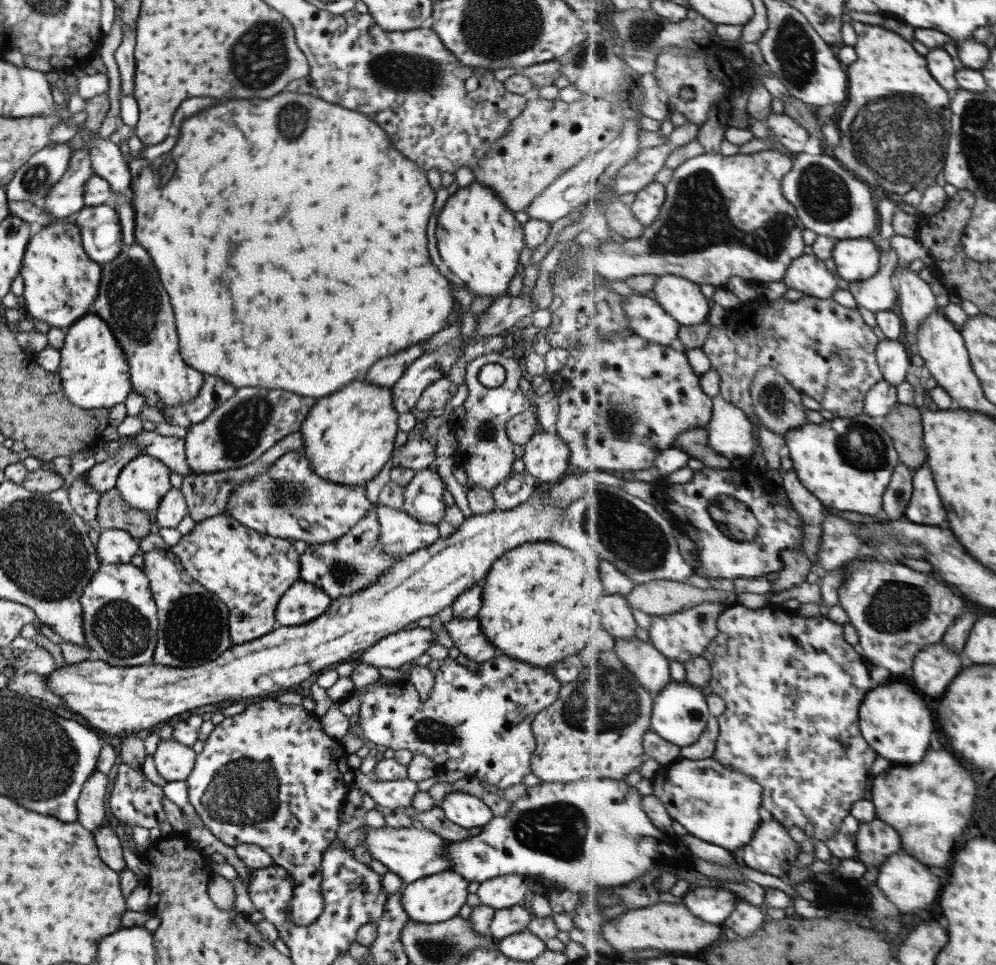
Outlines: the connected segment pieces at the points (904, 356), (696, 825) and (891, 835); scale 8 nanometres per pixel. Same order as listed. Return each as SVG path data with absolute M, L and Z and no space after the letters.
M883 339L878 344L877 355L885 379L895 386L905 382L907 370L911 368L911 354L901 342Z
M683 757L661 765L652 778L654 794L667 807L673 820L687 828L689 834L723 846L727 850L746 847L761 825L763 787L743 772L735 772L714 757L691 760Z
M879 818L860 824L856 845L860 850L857 859L865 866L881 866L891 855L903 850L899 832Z

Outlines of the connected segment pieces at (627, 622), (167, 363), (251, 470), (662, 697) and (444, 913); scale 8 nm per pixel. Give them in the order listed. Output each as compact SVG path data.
M609 594L603 599L604 629L615 638L616 642L631 640L637 632L638 621L631 612L630 601L626 595Z
M135 242L130 245L122 244L115 258L109 264L101 266L99 294L93 302L93 306L89 308L89 312L97 314L111 328L113 336L117 338L127 361L131 390L135 394L143 396L144 404L151 408L157 408L159 411L163 407L185 404L197 394L203 374L187 367L181 358L171 304L167 300L167 294L159 282L159 276L147 256L147 252L143 252L143 248L139 248L139 244Z
M299 431L284 436L281 440L272 444L265 452L262 452L255 460L239 468L227 469L216 473L191 473L184 475L180 484L180 492L185 499L187 506L187 515L193 520L193 523L199 523L201 520L227 514L227 502L232 488L235 488L240 482L253 478L256 474L265 472L265 469L286 452L296 451L296 448L302 446L302 436Z
M671 681L659 694L655 695L654 711L652 714L652 730L663 738L683 747L690 747L702 738L706 731L708 719L712 716L709 704L701 687L687 681Z
M443 871L407 883L401 888L400 903L409 921L416 923L442 923L457 916L459 908L465 904L468 882L456 872Z

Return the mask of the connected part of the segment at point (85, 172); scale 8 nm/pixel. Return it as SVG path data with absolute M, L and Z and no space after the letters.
M77 150L71 154L69 166L64 175L48 189L41 207L53 218L61 218L77 212L84 206L84 184L94 175L87 150Z

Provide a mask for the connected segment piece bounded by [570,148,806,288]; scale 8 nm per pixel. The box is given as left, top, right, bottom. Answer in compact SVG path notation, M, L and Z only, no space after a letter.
M767 149L755 154L739 154L734 156L723 156L723 154L703 154L697 158L687 160L685 164L675 169L671 180L665 184L667 189L666 202L662 206L661 216L657 222L642 232L639 239L619 239L607 233L600 225L589 225L583 232L585 233L584 248L574 257L570 258L570 264L574 266L585 266L588 270L598 270L601 276L610 280L625 280L640 274L657 274L658 276L677 275L695 281L697 284L711 284L717 288L721 284L727 284L733 276L741 278L757 278L757 280L782 281L789 267L795 259L805 255L806 240L803 238L803 231L806 230L803 221L798 215L798 209L783 194L782 182L785 176L794 168L794 158L787 152L778 152L775 149Z

